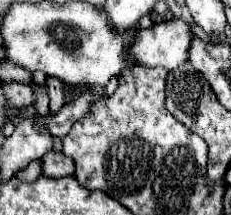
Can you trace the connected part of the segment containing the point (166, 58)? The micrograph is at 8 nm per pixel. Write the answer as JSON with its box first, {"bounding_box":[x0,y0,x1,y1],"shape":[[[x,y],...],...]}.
{"bounding_box":[126,18,194,70],"shape":[[[178,18],[168,22],[156,22],[154,26],[142,30],[136,28],[134,42],[128,46],[126,54],[146,68],[166,68],[176,70],[188,60],[188,46],[194,32],[190,26]]]}

